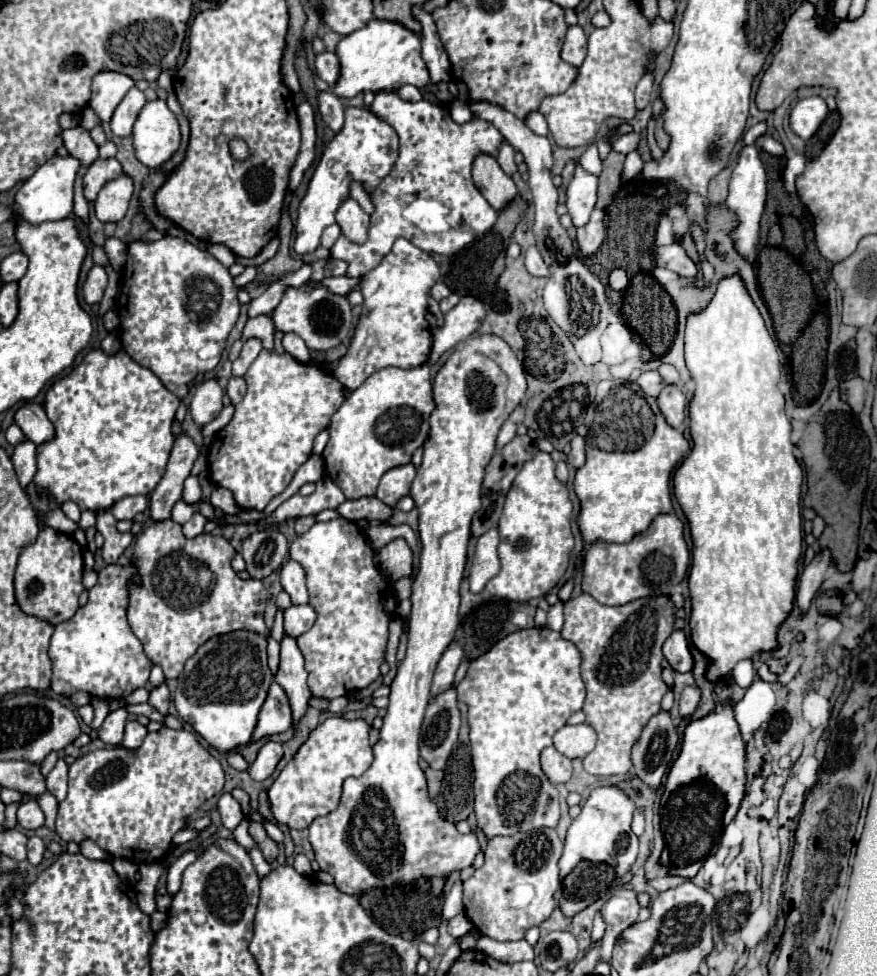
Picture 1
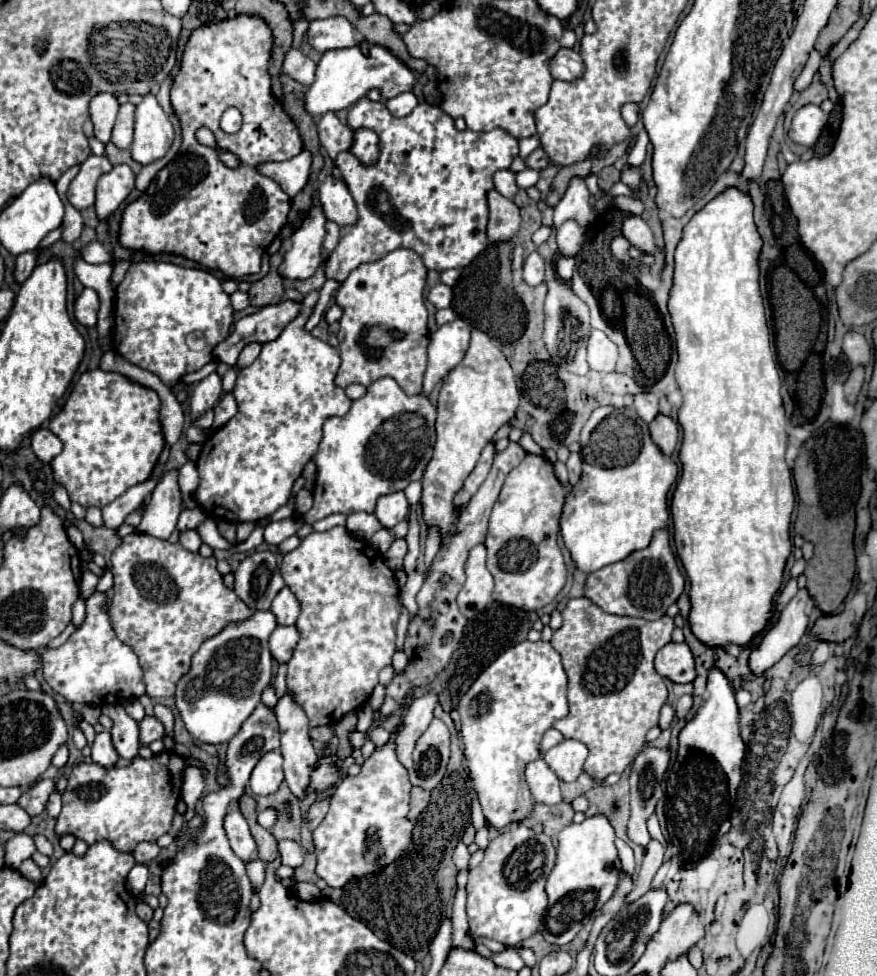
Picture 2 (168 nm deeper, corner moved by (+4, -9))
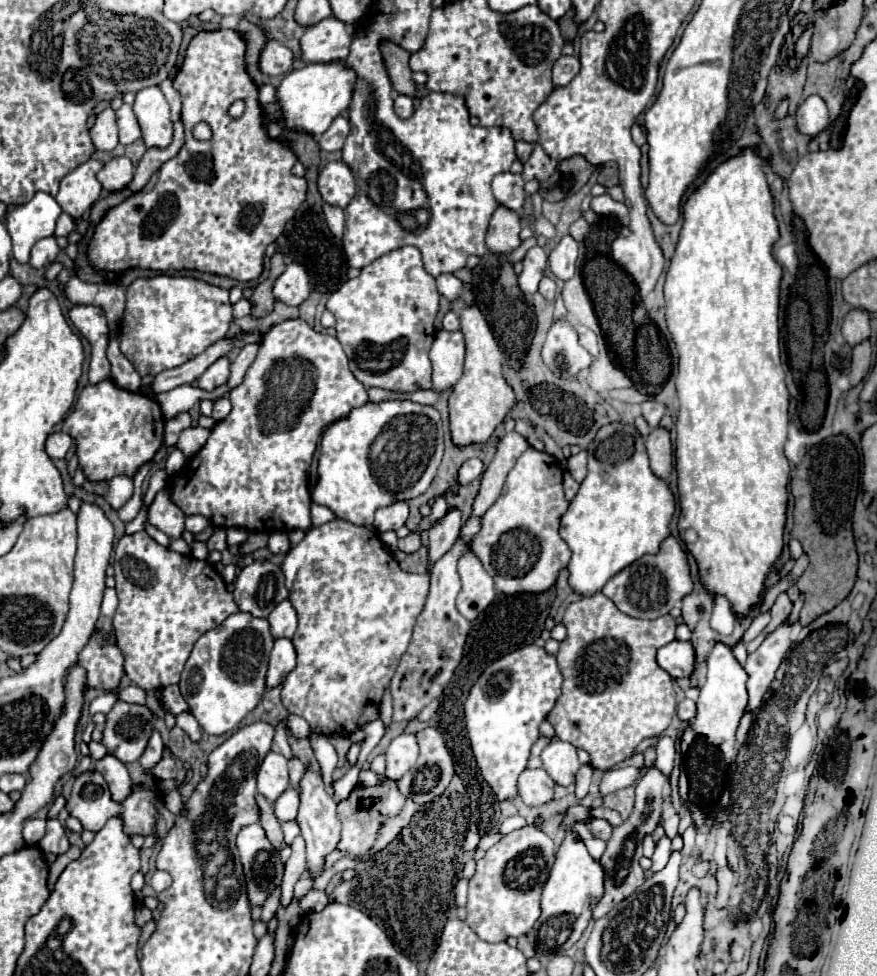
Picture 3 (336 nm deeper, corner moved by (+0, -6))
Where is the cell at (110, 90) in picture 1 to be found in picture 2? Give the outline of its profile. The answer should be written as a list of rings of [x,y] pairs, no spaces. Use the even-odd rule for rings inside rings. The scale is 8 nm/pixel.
[[[100,93],[90,101],[90,117],[94,123],[94,137],[104,145],[110,141],[114,119],[118,113],[118,101],[112,93]]]

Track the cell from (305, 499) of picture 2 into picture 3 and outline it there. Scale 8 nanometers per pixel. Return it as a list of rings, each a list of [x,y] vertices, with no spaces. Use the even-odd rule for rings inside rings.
[[[312,502],[312,520],[314,520],[314,526],[320,526],[320,524],[326,524],[326,522],[332,522],[332,520],[336,520],[336,518],[338,518],[338,516],[336,516],[330,508]]]

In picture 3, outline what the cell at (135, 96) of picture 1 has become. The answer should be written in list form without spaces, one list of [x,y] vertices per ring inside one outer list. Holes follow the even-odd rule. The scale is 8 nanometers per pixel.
[[[122,104],[116,110],[116,120],[118,120],[118,132],[120,132],[120,142],[122,144],[132,144],[136,140],[140,140],[140,126],[138,120],[132,112],[130,104]]]

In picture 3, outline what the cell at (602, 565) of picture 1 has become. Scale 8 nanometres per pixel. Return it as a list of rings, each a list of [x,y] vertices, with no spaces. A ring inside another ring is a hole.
[[[668,536],[660,544],[658,554],[646,554],[640,560],[632,562],[618,574],[614,574],[604,588],[600,590],[604,596],[608,596],[616,608],[632,618],[660,618],[668,614],[684,596],[692,592],[692,580],[688,570],[688,560],[684,550],[680,548],[678,540],[674,536]]]

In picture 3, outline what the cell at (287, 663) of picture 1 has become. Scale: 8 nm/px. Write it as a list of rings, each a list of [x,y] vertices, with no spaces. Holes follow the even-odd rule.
[[[306,768],[304,776],[300,778],[298,790],[300,790],[298,824],[300,824],[300,830],[302,830],[302,838],[306,840],[306,860],[308,860],[310,876],[316,878],[322,872],[324,856],[330,854],[340,840],[340,824],[338,824],[338,818],[336,818],[336,802],[326,794],[320,772],[316,772],[312,768]]]

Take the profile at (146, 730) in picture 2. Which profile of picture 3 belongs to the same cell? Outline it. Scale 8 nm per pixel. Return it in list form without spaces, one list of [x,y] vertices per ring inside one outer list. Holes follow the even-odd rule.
[[[154,730],[152,736],[150,736],[150,740],[148,740],[148,746],[146,746],[144,754],[140,756],[140,764],[142,764],[146,770],[150,770],[150,768],[162,758],[162,754],[164,754],[164,742],[162,742],[160,732]]]

